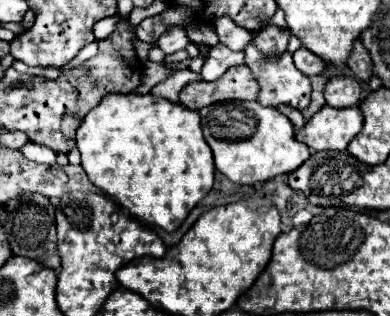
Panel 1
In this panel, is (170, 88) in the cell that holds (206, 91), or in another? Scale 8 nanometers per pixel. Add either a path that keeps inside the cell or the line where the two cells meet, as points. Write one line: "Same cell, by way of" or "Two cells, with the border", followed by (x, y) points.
Two cells, with the border (179, 103), (180, 92), (189, 83), (194, 83), (195, 81), (201, 79)

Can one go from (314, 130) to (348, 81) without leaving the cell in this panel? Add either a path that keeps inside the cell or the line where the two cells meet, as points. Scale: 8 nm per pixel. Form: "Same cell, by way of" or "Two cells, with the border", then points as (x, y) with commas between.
Two cells, with the border (327, 105), (331, 106), (332, 108), (345, 109), (359, 107)

